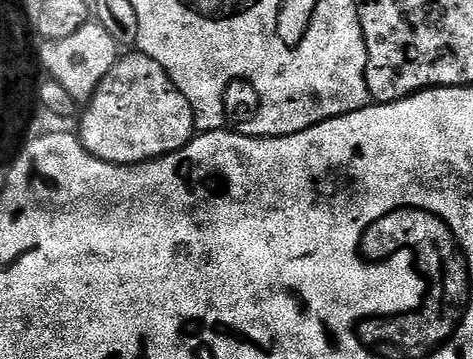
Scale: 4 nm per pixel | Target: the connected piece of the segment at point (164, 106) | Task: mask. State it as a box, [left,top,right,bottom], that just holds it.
[80,51,196,165]

